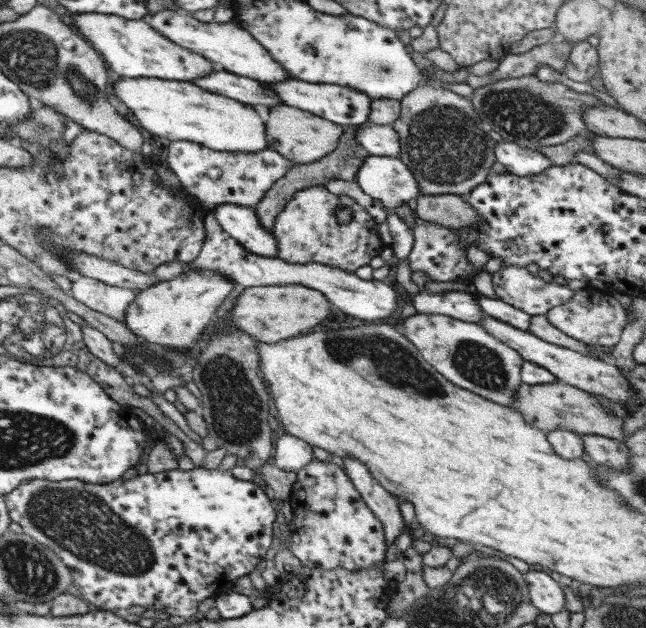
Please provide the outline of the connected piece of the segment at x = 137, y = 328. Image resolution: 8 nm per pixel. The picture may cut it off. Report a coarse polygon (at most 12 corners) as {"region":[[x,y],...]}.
{"region":[[186,268],[138,292],[125,325],[187,350],[236,286]]}

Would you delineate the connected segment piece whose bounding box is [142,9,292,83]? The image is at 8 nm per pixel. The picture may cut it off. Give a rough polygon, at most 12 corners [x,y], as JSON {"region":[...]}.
{"region":[[189,12],[142,18],[154,31],[220,69],[260,83],[290,80],[234,22]]}

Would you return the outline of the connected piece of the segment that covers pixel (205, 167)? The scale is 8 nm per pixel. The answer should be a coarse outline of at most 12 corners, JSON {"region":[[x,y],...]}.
{"region":[[170,141],[162,154],[208,210],[254,208],[296,164],[279,152]]}

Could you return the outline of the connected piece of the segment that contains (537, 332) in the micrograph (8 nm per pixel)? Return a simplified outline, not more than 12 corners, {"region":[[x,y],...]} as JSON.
{"region":[[546,315],[531,316],[528,330],[546,342],[595,357],[590,344],[562,332]]}

